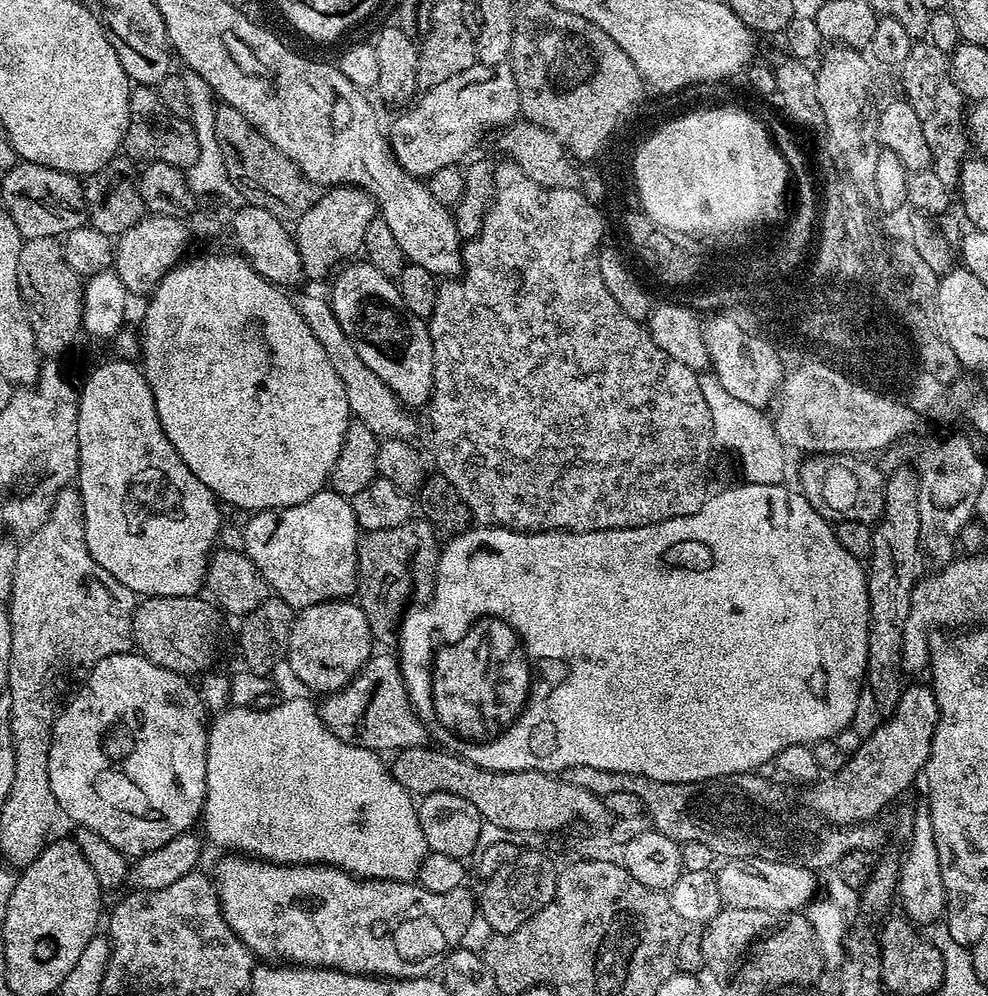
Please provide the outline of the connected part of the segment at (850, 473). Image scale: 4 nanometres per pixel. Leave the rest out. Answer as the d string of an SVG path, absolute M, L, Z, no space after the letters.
M829 453L814 454L804 459L806 460L800 468L799 487L812 506L825 514L832 513L843 521L857 520L869 526L879 521L888 476L882 472L875 459Z

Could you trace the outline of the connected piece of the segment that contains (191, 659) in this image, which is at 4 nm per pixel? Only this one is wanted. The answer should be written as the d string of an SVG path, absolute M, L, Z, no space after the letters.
M200 594L143 597L132 615L132 642L135 651L154 662L154 666L162 666L181 676L192 678L203 673L216 652L222 612L211 599L203 600L202 597Z

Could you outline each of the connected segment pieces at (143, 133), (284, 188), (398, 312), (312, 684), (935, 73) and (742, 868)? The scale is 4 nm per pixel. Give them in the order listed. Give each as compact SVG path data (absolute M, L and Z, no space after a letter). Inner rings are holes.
M136 86L130 94L130 118L122 148L133 161L166 162L170 166L186 170L198 156L198 138L192 129L191 119L175 117L167 112L155 87Z
M223 102L216 105L214 138L218 142L218 150L222 150L226 174L230 174L230 182L238 190L244 204L270 210L270 214L285 222L299 220L310 207L314 199L314 188L299 166L286 158L286 154L282 154L282 150L267 140L245 116L238 114L238 110Z
M348 262L335 273L330 303L338 318L338 326L346 330L358 358L390 386L401 404L417 410L429 403L434 382L434 350L428 325L402 303L402 294L393 277L382 274L373 264ZM336 280L336 281L335 281Z
M347 599L327 600L303 608L293 617L286 664L306 687L325 696L350 683L372 655L372 647L372 631L359 603Z
M931 42L913 43L910 58L899 65L898 72L904 83L903 95L908 104L914 106L914 114L926 134L926 142L930 142L934 171L942 182L955 185L960 178L960 166L970 152L970 137L966 131L966 101L952 77L949 53L938 50L938 46Z
M741 854L725 859L719 865L720 872L715 873L716 882L720 886L721 901L730 908L799 913L817 895L817 873L803 868L801 864L783 864L780 860L783 859L765 858L760 854Z

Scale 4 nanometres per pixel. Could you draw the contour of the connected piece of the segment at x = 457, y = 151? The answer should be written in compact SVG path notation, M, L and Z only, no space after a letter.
M478 62L470 66L470 70L462 70L462 74L454 74L454 78L446 82L438 82L438 86L427 89L423 95L411 106L405 107L401 111L405 112L393 122L392 129L389 127L386 132L388 145L392 147L394 158L400 163L402 170L417 178L430 178L434 170L442 170L442 166L463 161L463 156L491 128L503 129L521 115L518 82L507 63L481 64Z

